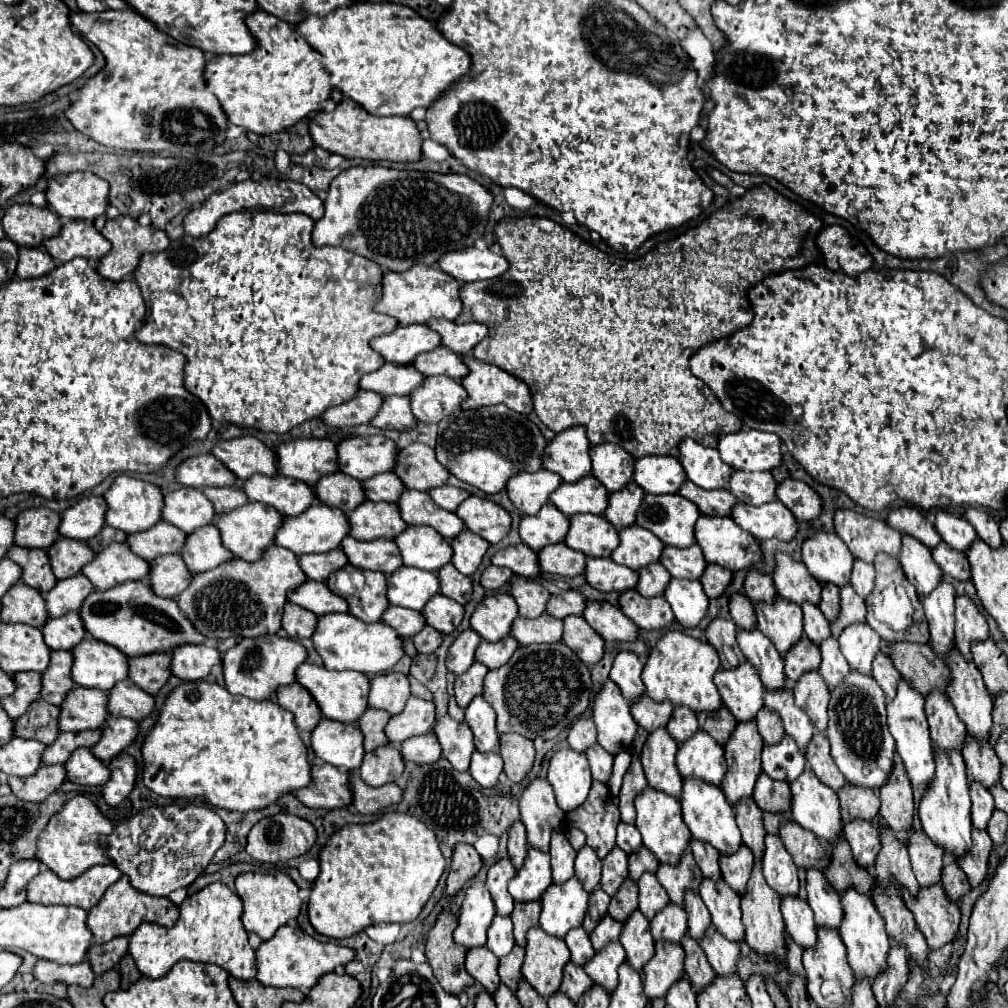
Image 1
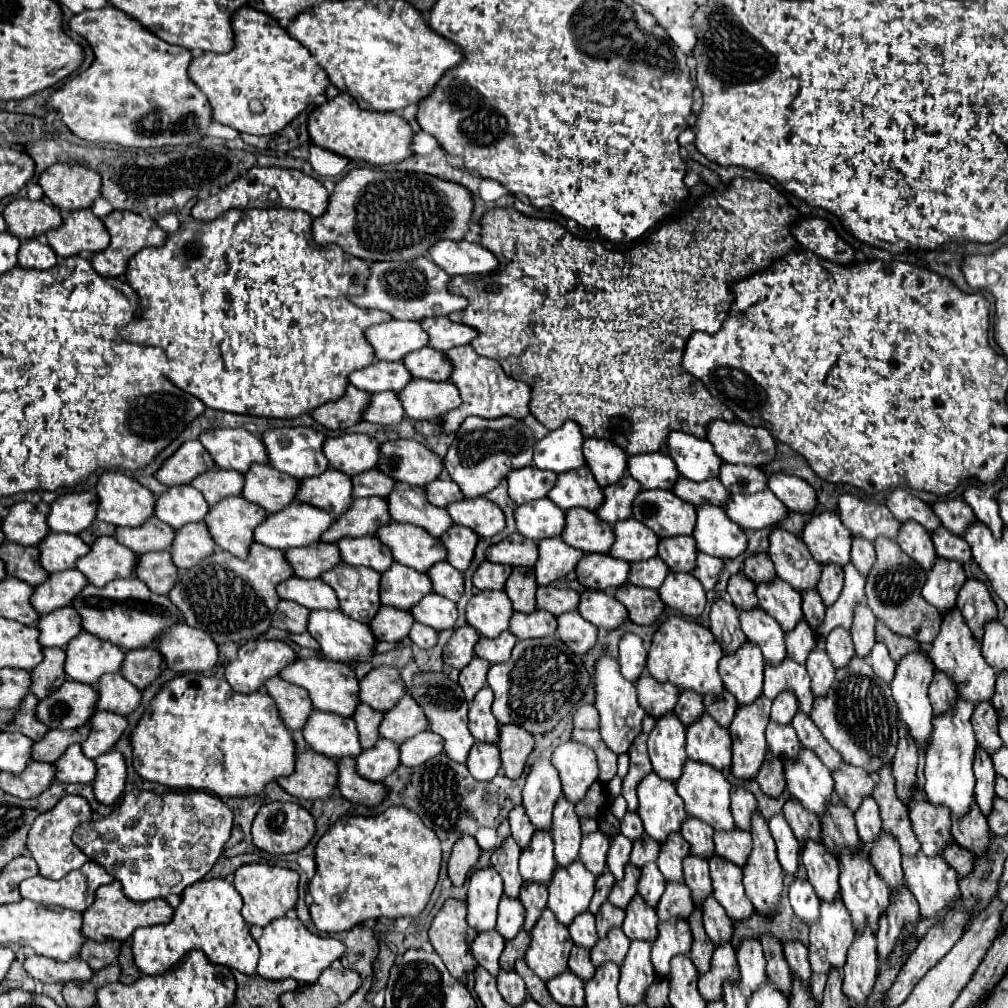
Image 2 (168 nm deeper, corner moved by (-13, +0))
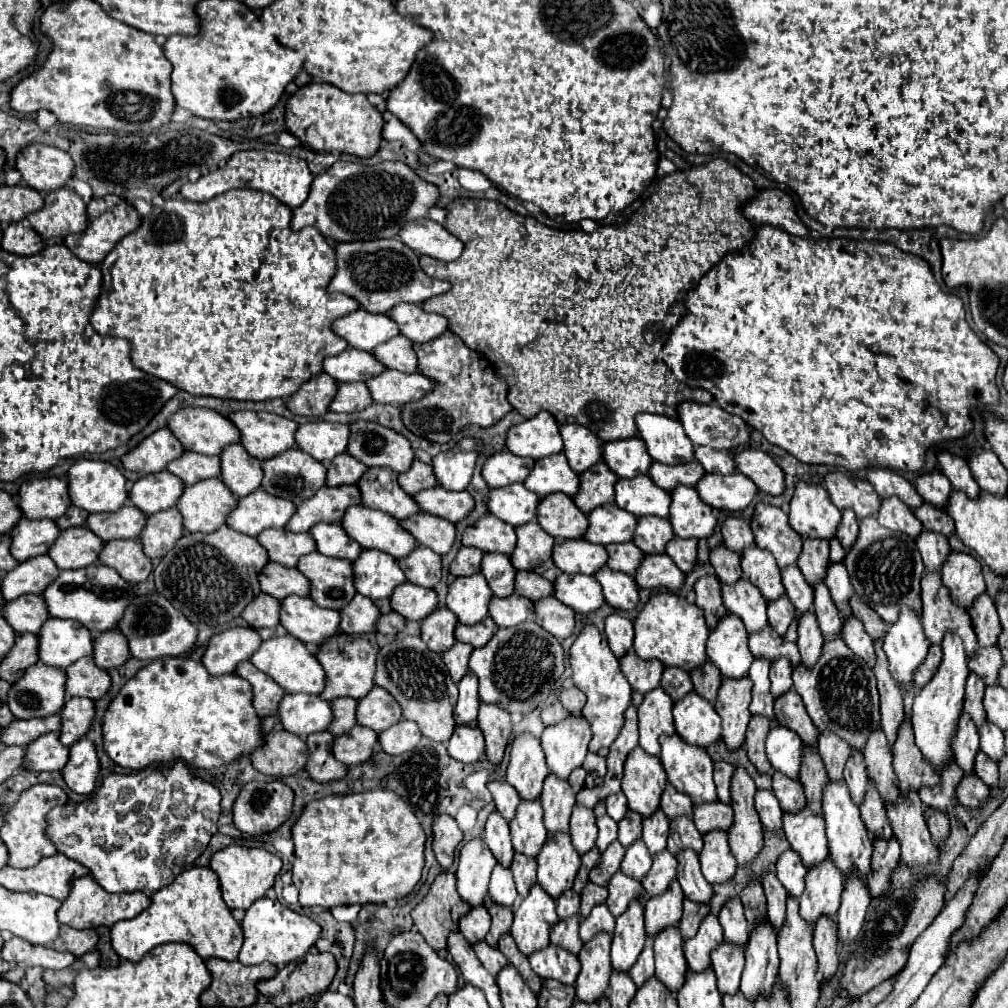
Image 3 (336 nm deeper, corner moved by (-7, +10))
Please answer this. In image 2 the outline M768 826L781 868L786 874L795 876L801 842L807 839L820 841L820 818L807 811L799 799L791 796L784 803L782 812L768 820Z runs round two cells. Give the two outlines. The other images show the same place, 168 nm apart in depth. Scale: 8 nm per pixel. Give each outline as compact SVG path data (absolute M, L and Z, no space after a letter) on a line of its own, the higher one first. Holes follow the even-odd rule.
M792 796L788 798L782 812L800 843L807 839L820 841L820 818L811 814L811 811L807 811L799 799Z
M783 812L773 815L768 820L768 826L775 841L777 857L781 868L786 874L795 876L798 870L798 860L802 844L796 839Z

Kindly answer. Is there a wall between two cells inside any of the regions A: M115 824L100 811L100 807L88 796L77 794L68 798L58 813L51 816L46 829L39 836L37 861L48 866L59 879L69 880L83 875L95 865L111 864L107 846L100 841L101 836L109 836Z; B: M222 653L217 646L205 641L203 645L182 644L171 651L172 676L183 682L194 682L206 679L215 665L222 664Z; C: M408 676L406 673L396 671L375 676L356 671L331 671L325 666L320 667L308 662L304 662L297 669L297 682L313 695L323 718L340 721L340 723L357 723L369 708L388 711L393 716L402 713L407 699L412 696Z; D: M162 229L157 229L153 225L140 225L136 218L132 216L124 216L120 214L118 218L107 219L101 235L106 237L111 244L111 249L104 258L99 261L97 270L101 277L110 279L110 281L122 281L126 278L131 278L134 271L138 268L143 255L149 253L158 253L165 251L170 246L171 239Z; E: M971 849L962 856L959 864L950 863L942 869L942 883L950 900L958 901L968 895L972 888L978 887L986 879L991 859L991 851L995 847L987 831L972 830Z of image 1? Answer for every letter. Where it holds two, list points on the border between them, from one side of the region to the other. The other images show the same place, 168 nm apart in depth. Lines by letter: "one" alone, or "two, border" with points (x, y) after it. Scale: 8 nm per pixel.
A: one
B: one
C: two, border (371, 676), (369, 680), (369, 693), (366, 700), (369, 707)
D: one
E: two, border (959, 864), (958, 866), (973, 887)

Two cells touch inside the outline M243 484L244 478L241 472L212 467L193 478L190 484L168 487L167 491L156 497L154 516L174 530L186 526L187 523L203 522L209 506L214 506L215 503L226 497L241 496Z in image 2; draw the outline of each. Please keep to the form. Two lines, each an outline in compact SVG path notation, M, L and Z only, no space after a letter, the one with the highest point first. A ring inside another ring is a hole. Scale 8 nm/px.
M212 467L203 474L193 478L190 485L201 491L209 506L231 496L241 496L243 491L243 474L235 470Z
M190 484L168 487L167 491L155 498L155 518L174 530L187 523L203 522L208 510L209 505L201 491Z

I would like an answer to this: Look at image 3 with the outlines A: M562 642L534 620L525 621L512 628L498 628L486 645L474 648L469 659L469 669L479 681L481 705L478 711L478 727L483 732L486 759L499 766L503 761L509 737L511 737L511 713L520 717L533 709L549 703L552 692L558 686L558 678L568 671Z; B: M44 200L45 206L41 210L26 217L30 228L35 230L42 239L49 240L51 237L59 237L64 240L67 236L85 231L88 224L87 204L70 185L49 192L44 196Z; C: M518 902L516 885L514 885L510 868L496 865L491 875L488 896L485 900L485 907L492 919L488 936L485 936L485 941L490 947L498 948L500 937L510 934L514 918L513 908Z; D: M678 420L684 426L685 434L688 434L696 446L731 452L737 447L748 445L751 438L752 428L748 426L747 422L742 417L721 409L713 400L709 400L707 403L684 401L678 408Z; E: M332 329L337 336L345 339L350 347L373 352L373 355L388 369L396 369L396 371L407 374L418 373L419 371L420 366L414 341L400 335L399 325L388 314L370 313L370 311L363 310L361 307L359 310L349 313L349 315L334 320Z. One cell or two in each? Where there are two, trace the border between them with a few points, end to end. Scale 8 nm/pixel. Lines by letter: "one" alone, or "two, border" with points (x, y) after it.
A: two, border (482, 703), (498, 704), (510, 713)
B: one
C: two, border (488, 896), (498, 904), (512, 909)
D: one
E: two, border (399, 334), (379, 344), (372, 351)

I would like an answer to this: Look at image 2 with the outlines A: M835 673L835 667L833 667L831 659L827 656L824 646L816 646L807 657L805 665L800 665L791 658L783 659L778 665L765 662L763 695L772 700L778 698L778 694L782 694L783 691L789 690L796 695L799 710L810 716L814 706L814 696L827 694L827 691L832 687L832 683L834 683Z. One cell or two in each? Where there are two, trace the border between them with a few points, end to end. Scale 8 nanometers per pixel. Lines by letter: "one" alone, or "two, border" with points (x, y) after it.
A: two, border (805, 665), (810, 688), (814, 695)

